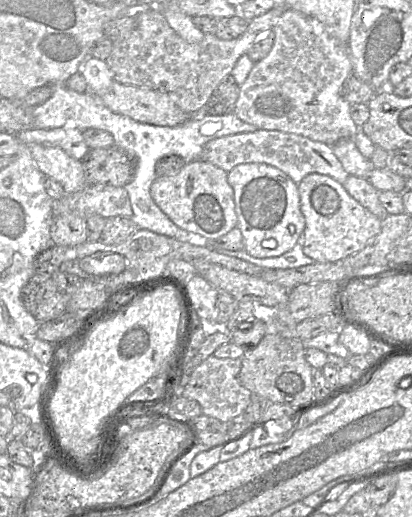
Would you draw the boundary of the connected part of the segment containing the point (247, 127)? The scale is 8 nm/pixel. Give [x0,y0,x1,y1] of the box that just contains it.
[32,85,258,246]

